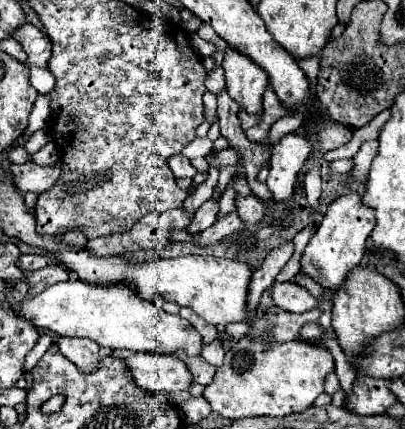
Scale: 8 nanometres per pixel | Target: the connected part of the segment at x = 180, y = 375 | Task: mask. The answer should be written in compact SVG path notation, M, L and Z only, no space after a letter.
M134 353L126 355L124 359L130 367L130 373L134 375L134 381L144 389L176 393L188 391L194 383L188 367L180 359L174 359L174 355Z

